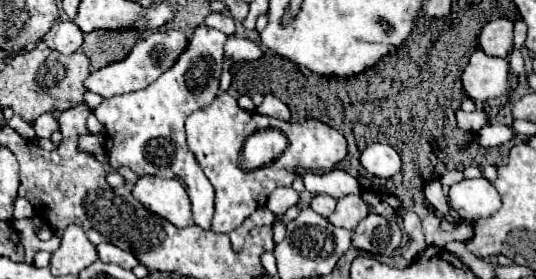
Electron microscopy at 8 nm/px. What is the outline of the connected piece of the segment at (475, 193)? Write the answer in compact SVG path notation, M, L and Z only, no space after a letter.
M481 178L461 180L449 190L449 206L465 222L477 222L481 218L493 216L501 208L501 198L495 186Z

